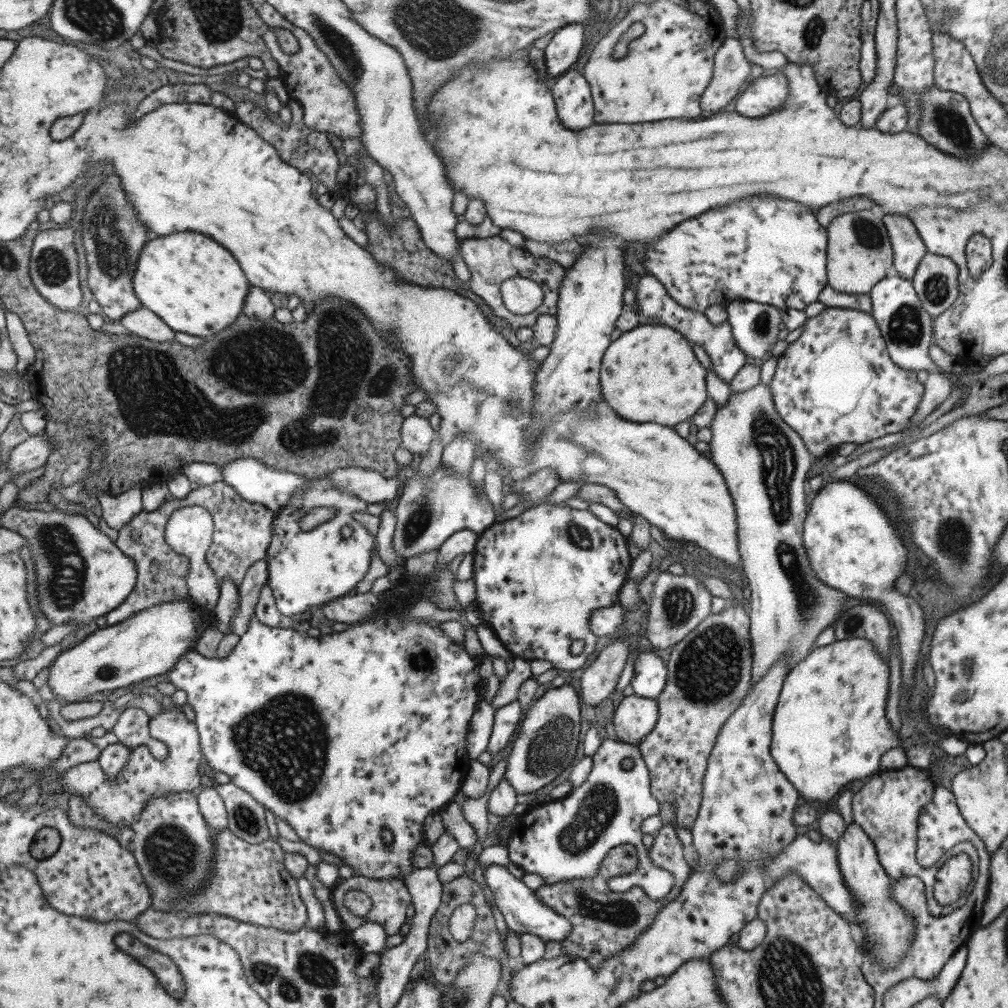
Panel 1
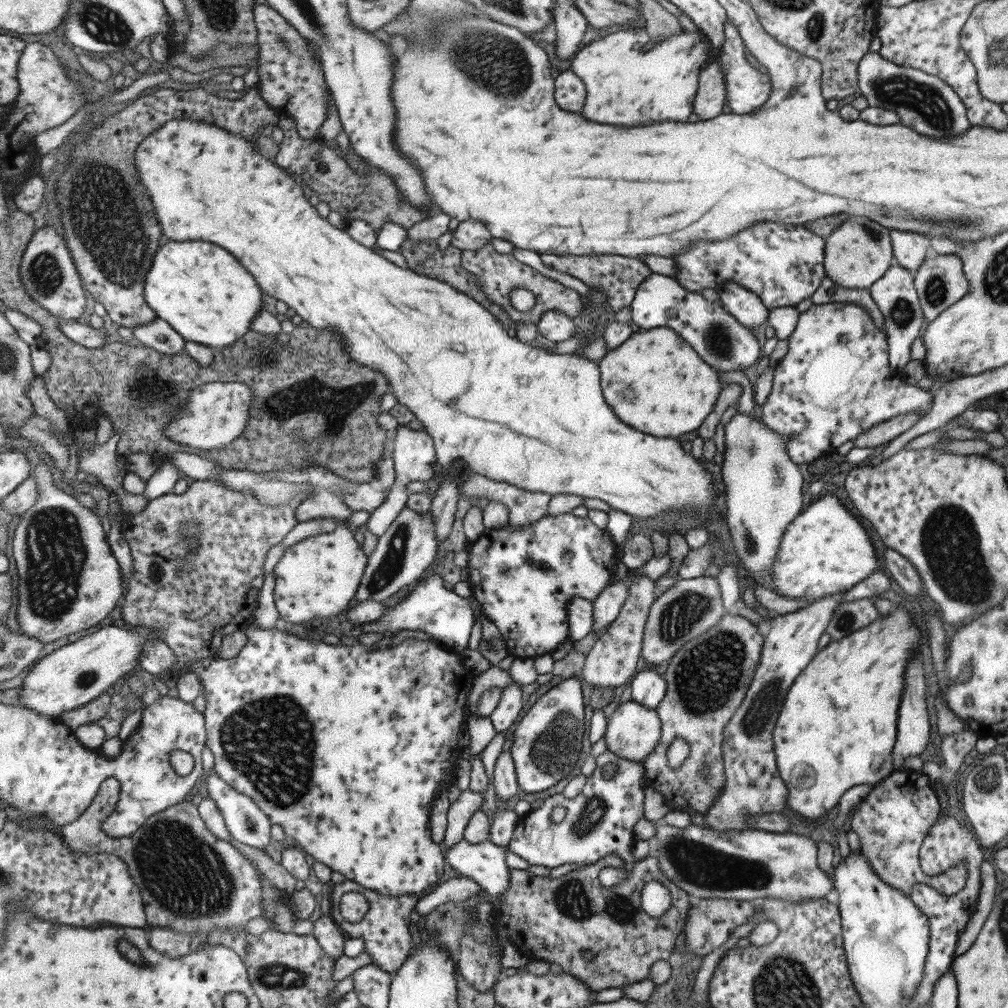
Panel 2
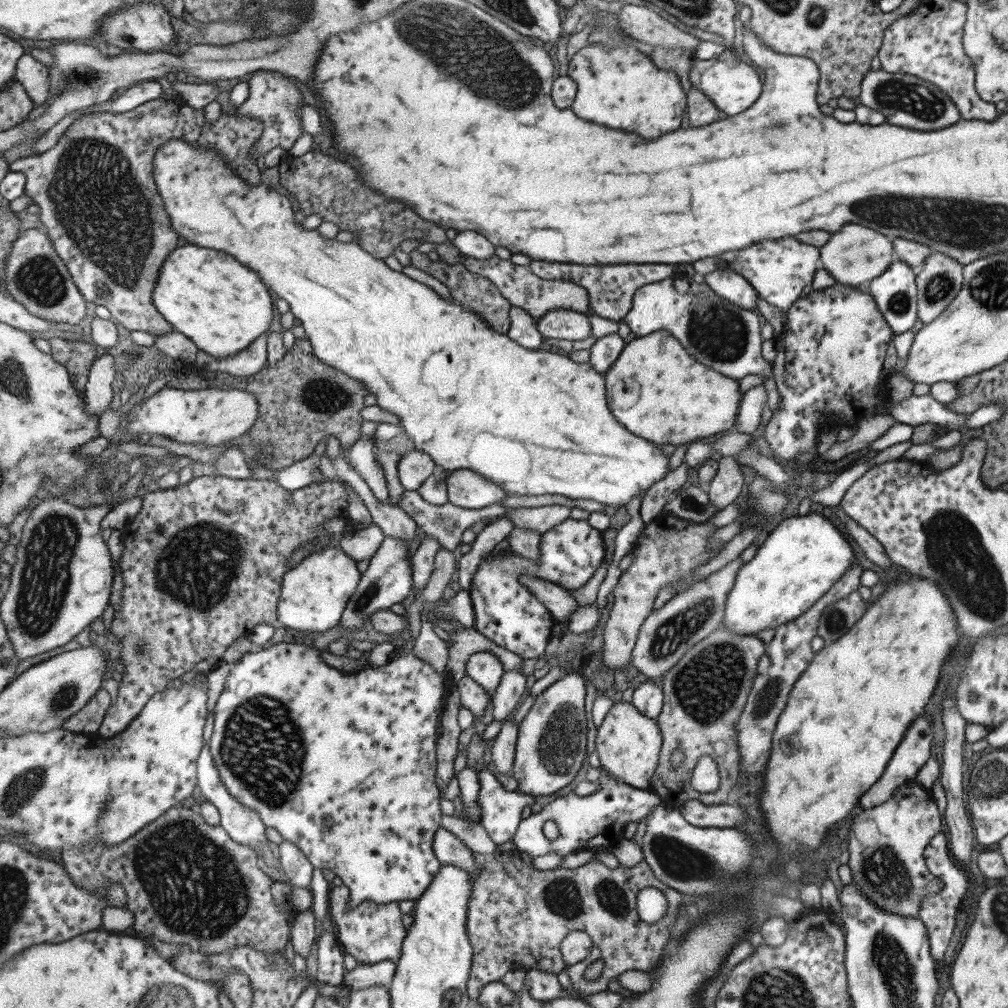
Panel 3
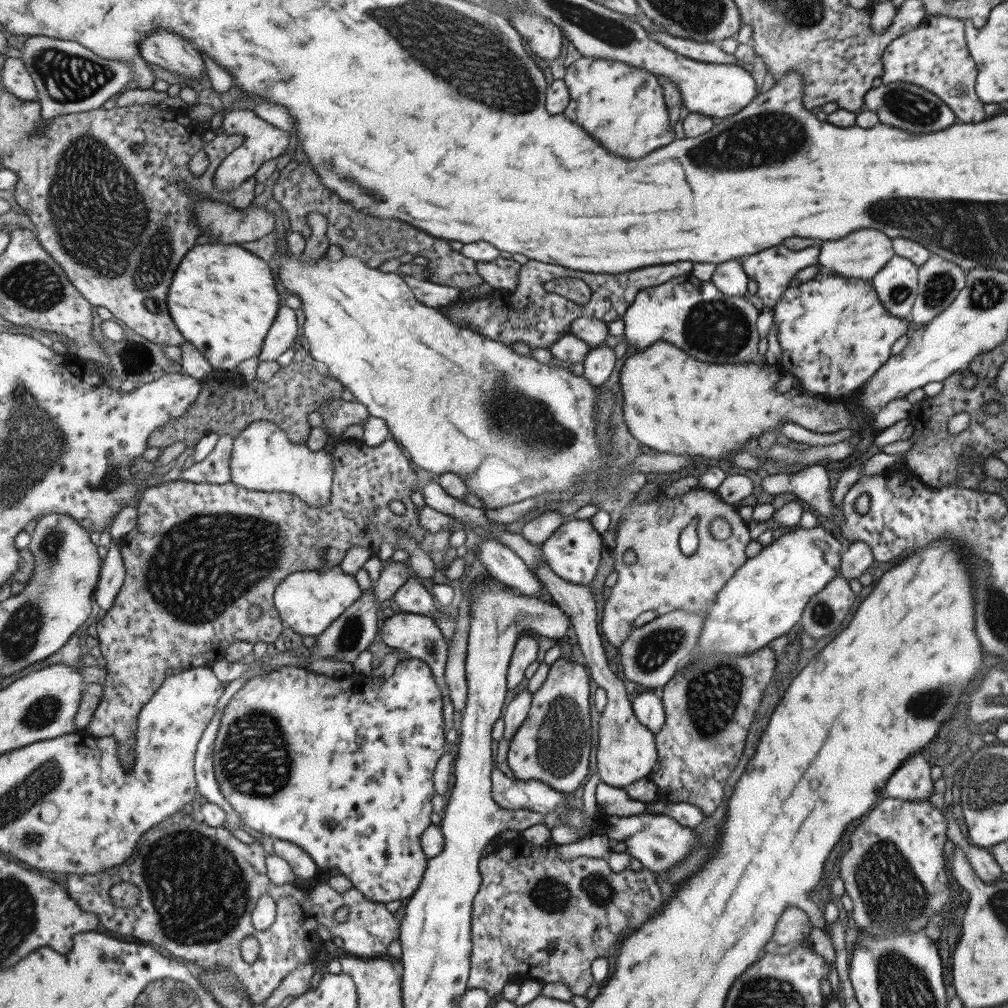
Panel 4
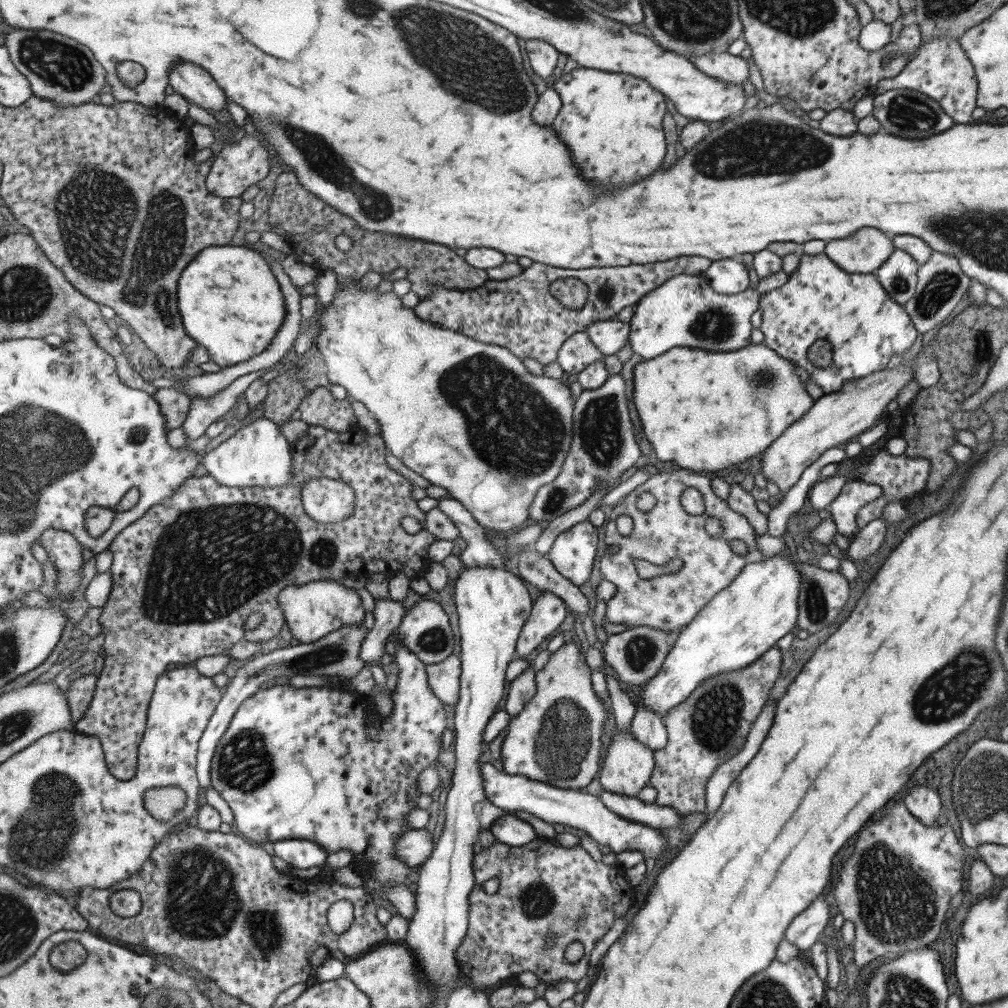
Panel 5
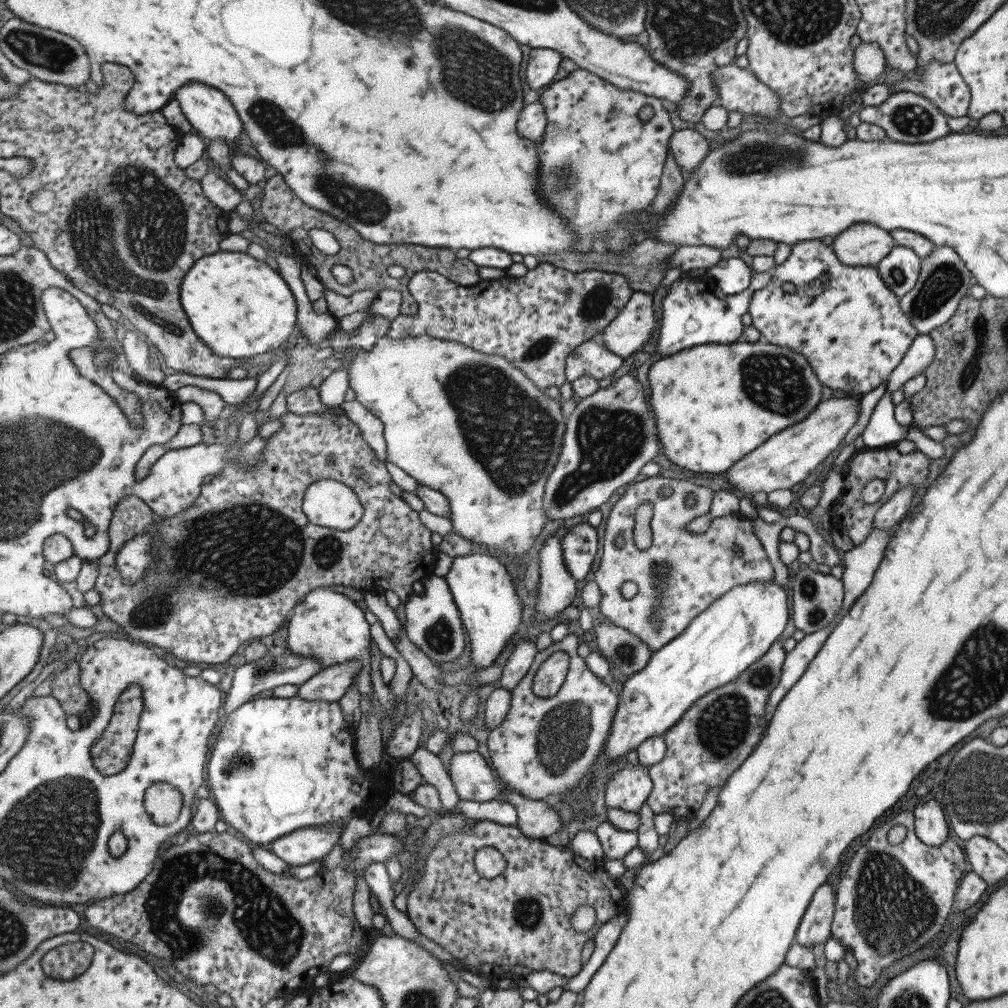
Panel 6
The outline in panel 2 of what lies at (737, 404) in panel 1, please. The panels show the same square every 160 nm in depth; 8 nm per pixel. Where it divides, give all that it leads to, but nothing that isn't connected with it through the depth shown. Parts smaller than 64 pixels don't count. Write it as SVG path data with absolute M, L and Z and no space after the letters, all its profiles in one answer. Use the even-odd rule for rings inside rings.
M758 410L754 415L736 412L724 426L723 460L721 476L725 485L725 520L729 531L729 538L738 558L739 566L747 570L749 578L753 578L763 587L774 592L770 584L770 566L775 558L783 532L788 524L801 510L801 486L803 476L798 464L791 462L784 449L784 438L767 428L759 418Z

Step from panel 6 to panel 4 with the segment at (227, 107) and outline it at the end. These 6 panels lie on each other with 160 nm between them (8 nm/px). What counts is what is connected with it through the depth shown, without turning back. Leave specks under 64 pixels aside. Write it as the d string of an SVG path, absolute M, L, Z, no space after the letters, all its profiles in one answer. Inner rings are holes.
M153 32L151 38L142 40L139 50L146 61L177 72L187 80L201 82L207 76L207 66L201 54L186 38L173 32Z

